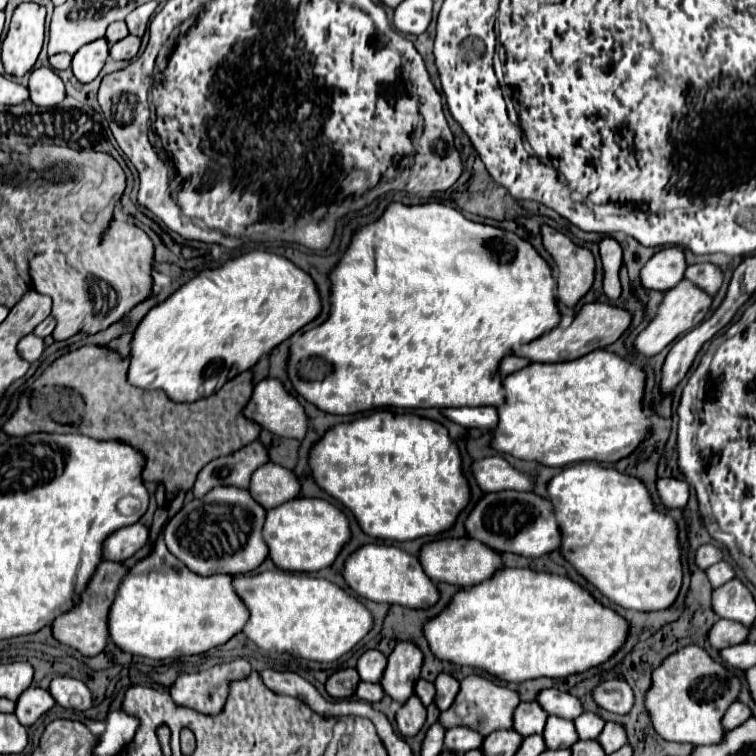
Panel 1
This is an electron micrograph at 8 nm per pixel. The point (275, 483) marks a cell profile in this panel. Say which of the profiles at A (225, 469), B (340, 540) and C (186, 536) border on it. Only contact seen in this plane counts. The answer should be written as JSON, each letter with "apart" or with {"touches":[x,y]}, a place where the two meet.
{"A":{"touches":[254,471]},"B":{"touches":[284,502]},"C":{"touches":[256,500]}}

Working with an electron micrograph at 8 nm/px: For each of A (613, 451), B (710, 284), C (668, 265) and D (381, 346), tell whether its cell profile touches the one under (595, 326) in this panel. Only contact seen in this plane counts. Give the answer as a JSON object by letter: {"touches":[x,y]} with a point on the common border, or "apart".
{"A":{"touches":[567,360]},"B":"apart","C":"apart","D":{"touches":[536,338]}}

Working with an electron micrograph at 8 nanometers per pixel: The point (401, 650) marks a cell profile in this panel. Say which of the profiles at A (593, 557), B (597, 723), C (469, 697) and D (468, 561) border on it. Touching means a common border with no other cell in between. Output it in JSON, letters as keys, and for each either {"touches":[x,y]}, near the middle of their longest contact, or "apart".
{"A":"apart","B":"apart","C":"apart","D":"apart"}

